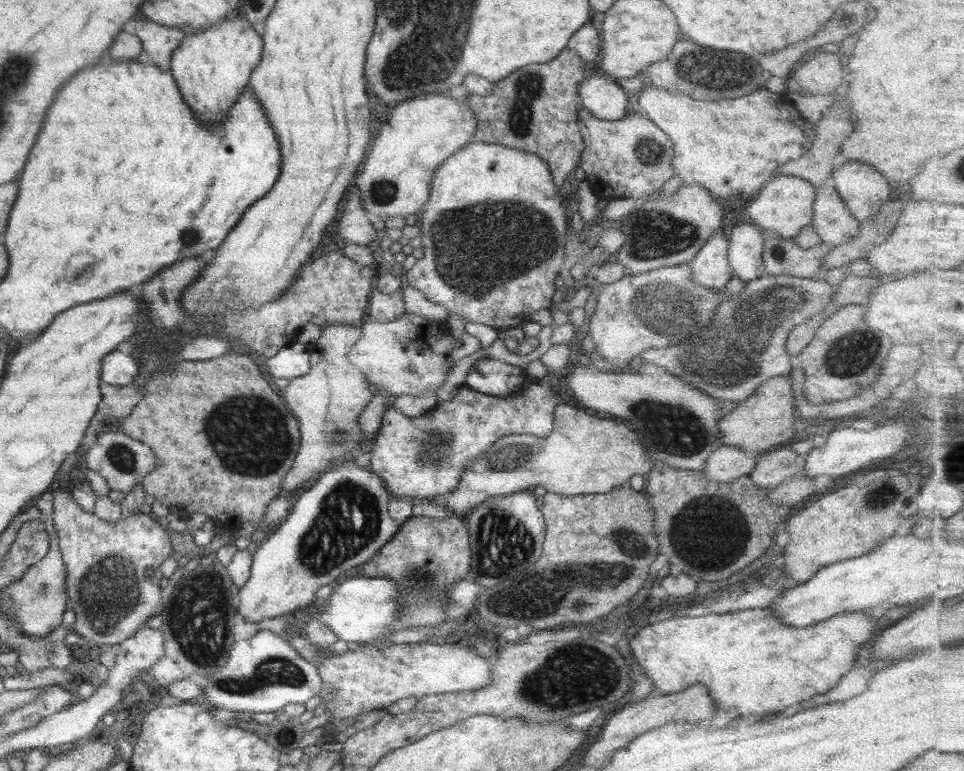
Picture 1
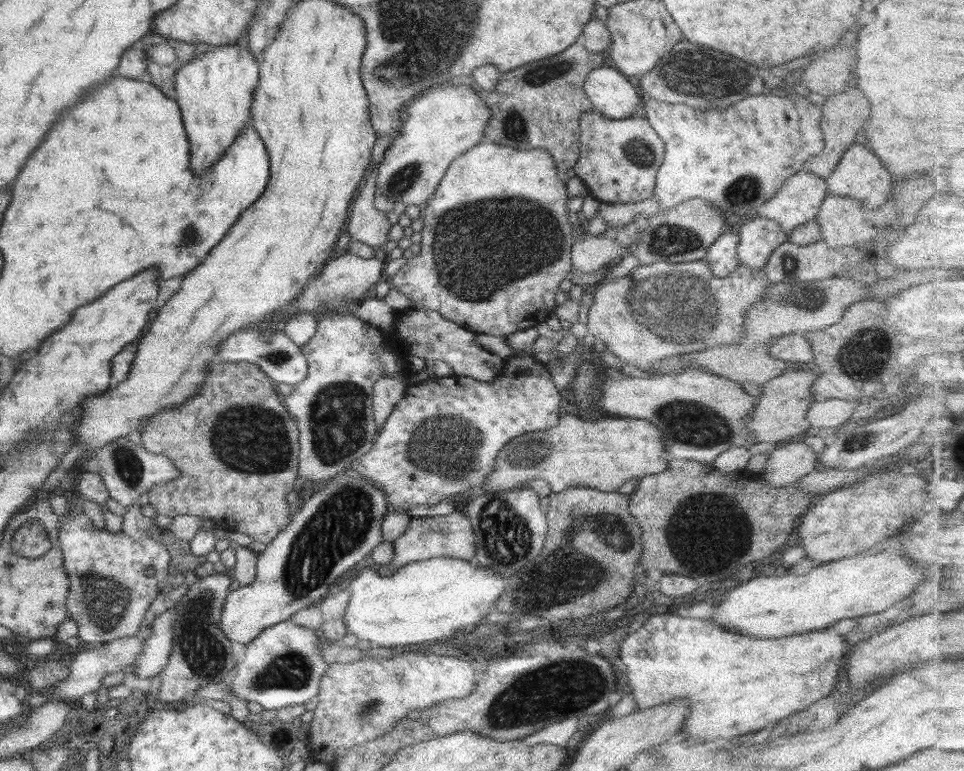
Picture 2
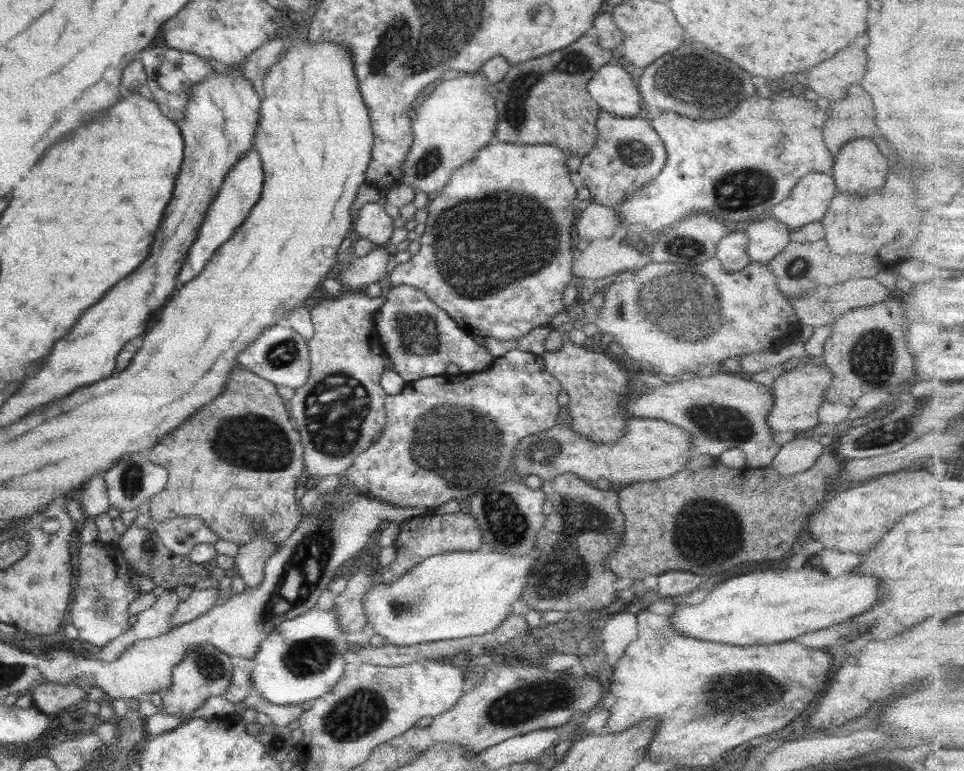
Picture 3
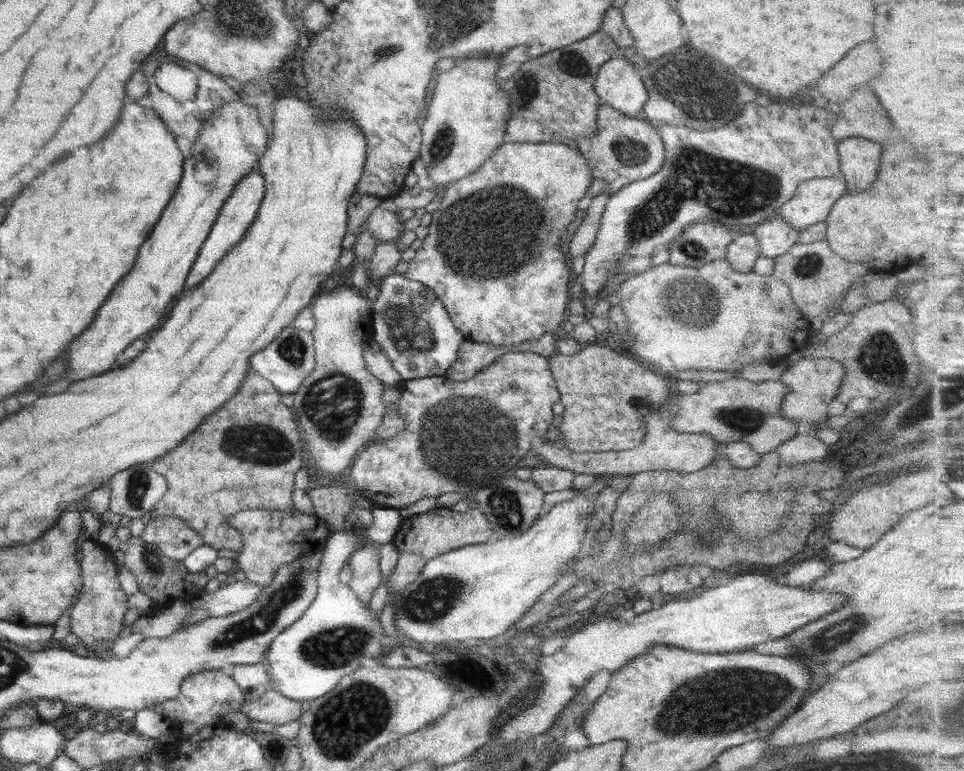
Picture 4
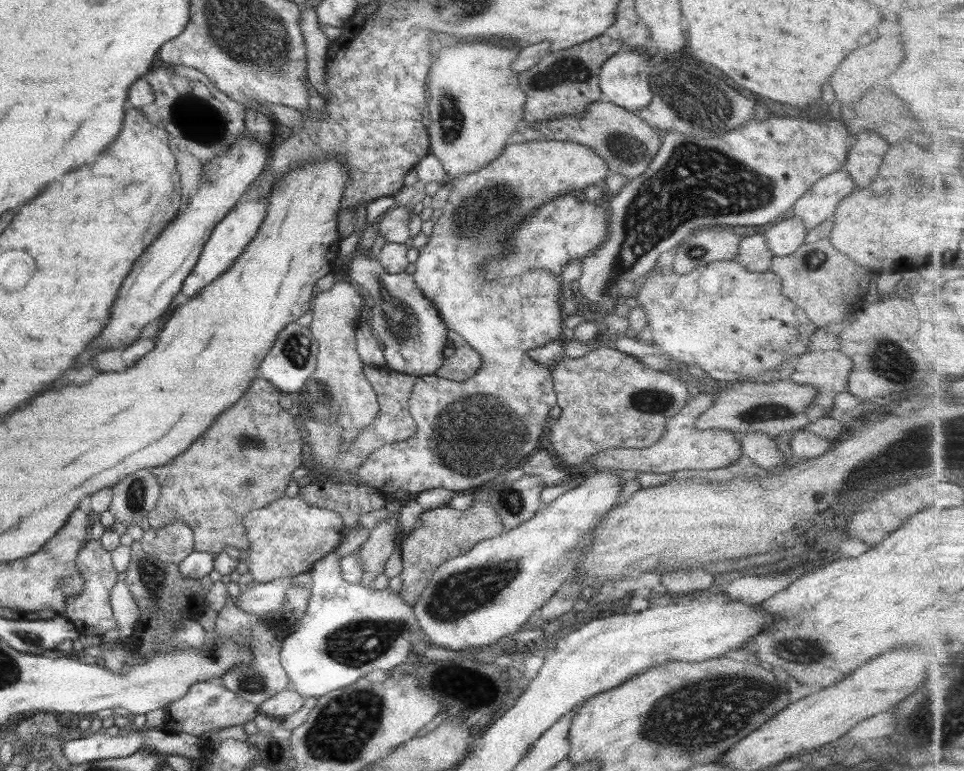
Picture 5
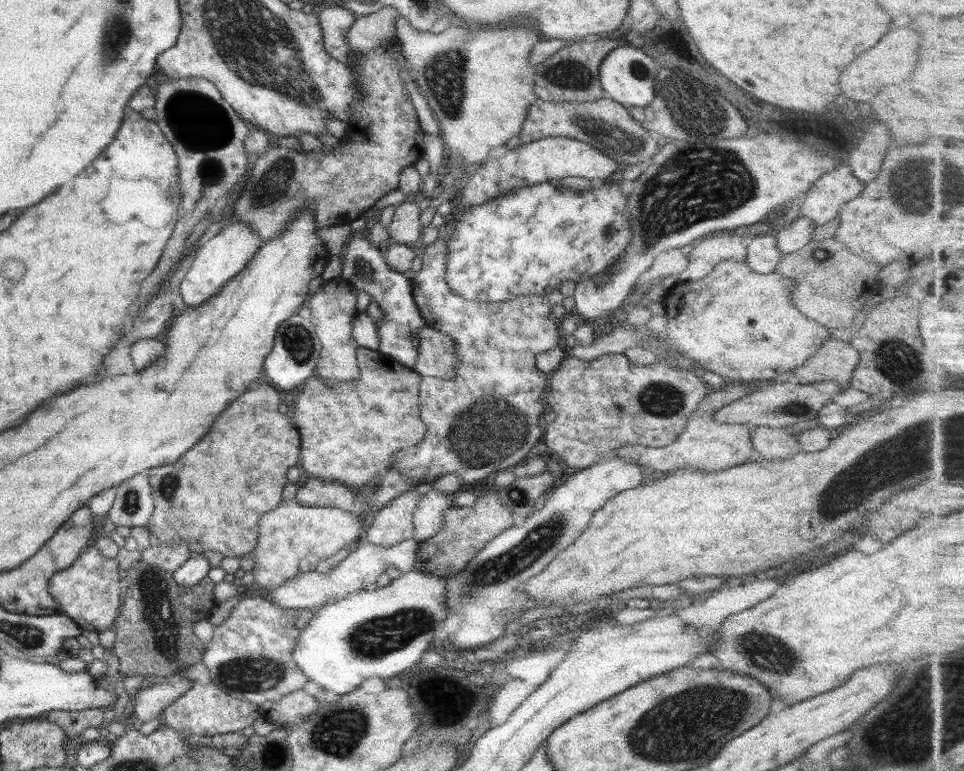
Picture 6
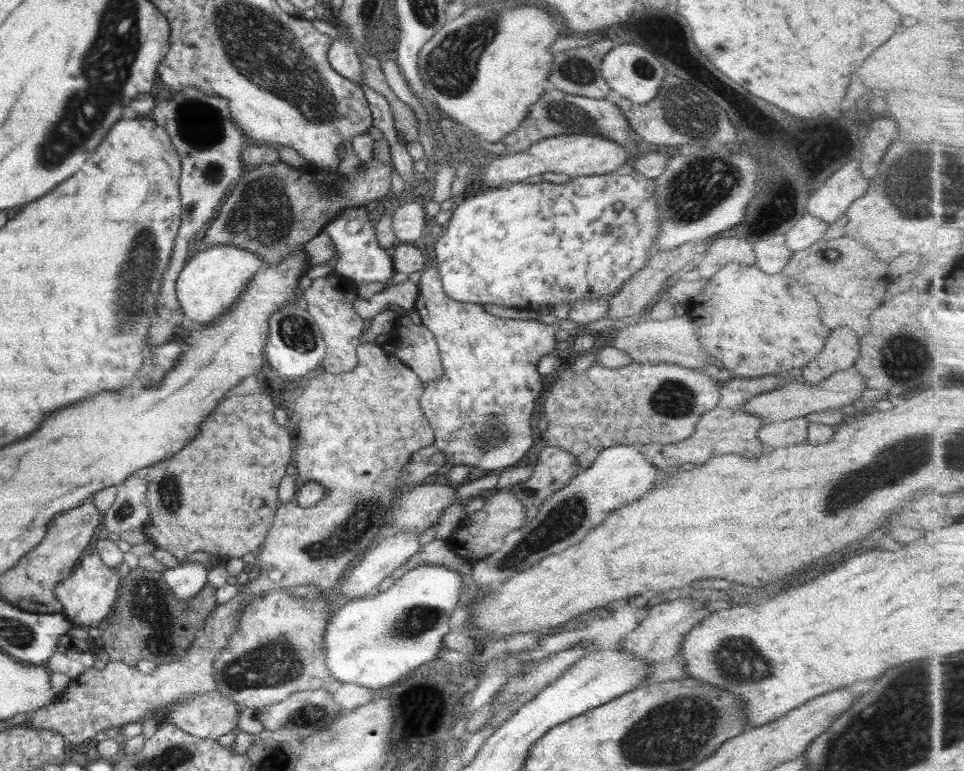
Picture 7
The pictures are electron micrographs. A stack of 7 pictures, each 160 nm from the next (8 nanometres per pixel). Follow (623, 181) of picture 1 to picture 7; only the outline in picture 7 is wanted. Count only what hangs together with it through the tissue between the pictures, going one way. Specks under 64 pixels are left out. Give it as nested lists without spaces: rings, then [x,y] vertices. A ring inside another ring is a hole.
[[[547,87],[544,94],[530,105],[529,113],[520,123],[518,130],[503,136],[501,141],[507,148],[506,153],[509,154],[522,152],[539,140],[561,134],[598,134],[625,147],[630,142],[628,131],[634,129],[630,127],[620,108],[612,101],[573,95]]]

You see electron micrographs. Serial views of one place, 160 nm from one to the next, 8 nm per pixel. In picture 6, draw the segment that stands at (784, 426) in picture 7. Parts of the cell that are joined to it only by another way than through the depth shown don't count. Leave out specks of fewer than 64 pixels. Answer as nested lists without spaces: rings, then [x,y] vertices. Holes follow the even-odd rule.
[[[757,426],[752,428],[750,438],[756,453],[768,460],[789,457],[803,451],[793,427]]]

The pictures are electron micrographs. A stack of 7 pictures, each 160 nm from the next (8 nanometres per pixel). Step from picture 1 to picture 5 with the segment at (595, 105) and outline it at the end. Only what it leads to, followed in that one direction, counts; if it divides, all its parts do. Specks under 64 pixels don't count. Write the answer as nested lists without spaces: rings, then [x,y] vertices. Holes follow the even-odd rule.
[[[622,52],[613,54],[601,66],[599,87],[608,100],[636,112],[650,104],[652,92],[648,86],[650,66],[640,54]]]

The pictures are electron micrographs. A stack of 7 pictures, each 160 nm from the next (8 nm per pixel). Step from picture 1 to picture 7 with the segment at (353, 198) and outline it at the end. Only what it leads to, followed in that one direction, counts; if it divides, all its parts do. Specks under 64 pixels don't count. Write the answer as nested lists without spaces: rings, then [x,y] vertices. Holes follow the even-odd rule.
[[[410,202],[391,211],[392,228],[399,242],[408,243],[420,239],[424,230],[425,208],[419,202]]]

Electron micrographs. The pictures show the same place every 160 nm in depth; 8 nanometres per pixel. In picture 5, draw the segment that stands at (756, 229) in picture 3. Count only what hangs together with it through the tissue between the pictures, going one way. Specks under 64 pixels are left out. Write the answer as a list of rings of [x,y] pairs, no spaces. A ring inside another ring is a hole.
[[[787,216],[766,230],[766,242],[774,257],[788,256],[805,243],[806,227],[799,216]]]

